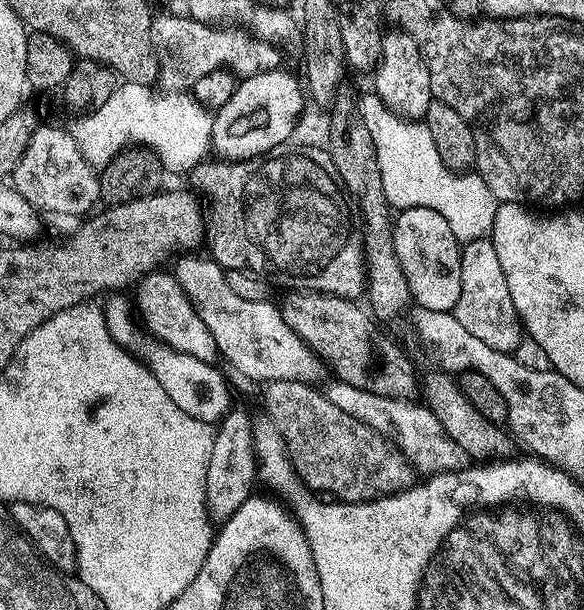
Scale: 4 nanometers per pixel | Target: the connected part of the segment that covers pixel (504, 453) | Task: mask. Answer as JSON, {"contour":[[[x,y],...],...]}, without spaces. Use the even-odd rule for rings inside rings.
{"contour":[[[436,369],[431,373],[433,375],[422,383],[423,402],[434,413],[434,417],[438,417],[444,432],[454,441],[458,441],[458,445],[462,445],[469,460],[503,461],[517,454],[517,440],[501,424],[486,421],[486,417],[482,417],[482,413],[478,413],[478,409],[474,409],[474,405],[466,401],[459,382],[449,372]]]}

